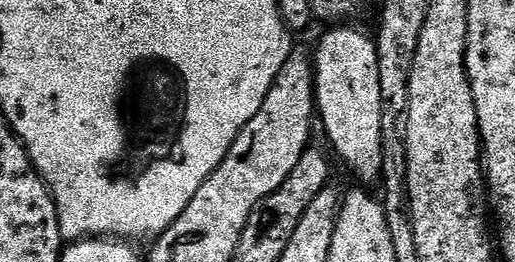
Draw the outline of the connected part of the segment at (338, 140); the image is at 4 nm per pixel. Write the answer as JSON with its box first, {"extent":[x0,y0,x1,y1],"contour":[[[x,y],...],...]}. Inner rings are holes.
{"extent":[313,24,383,182],"contour":[[[343,24],[331,28],[319,42],[319,51],[313,54],[317,114],[325,124],[326,141],[335,145],[343,162],[363,182],[380,181],[383,172],[383,137],[381,136],[381,76],[377,72],[375,38],[363,30],[350,30]]]}

